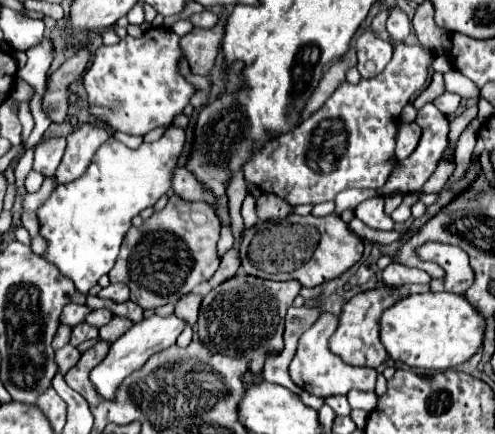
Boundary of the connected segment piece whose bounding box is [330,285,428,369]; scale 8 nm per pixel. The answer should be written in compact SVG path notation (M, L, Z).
M406 285L406 287L396 287L396 289L388 289L388 287L380 287L380 289L372 289L372 291L364 291L354 295L344 307L342 307L342 315L340 315L340 325L338 331L330 337L330 349L342 357L346 363L350 365L358 365L358 367L380 367L386 359L388 359L388 351L380 341L380 317L384 313L384 307L392 307L396 301L414 295L414 293L424 293L428 291L428 285Z

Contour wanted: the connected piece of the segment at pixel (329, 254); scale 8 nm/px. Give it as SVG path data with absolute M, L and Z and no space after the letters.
M288 215L278 221L264 221L262 225L244 229L238 245L244 273L274 281L294 279L302 287L316 287L342 275L362 257L362 249L362 239L350 233L346 223L336 215Z

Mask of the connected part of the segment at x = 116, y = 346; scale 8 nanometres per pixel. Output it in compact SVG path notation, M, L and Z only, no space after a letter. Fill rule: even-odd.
M152 315L148 319L142 319L140 323L132 325L118 341L114 341L108 349L108 355L90 371L90 383L94 385L96 393L110 401L114 399L114 393L116 389L120 387L120 383L134 371L138 371L154 353L160 353L164 349L168 349L170 345L176 343L176 337L180 335L180 331L186 327L186 323L182 319L178 319L176 315L170 315L170 317L158 317L158 315Z

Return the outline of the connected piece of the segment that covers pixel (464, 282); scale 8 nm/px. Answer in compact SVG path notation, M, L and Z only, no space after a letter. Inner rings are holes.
M426 241L416 249L416 255L424 261L438 263L446 271L444 279L430 283L430 291L454 291L462 295L466 287L470 287L470 283L474 281L474 273L470 271L468 265L468 255L460 247Z

